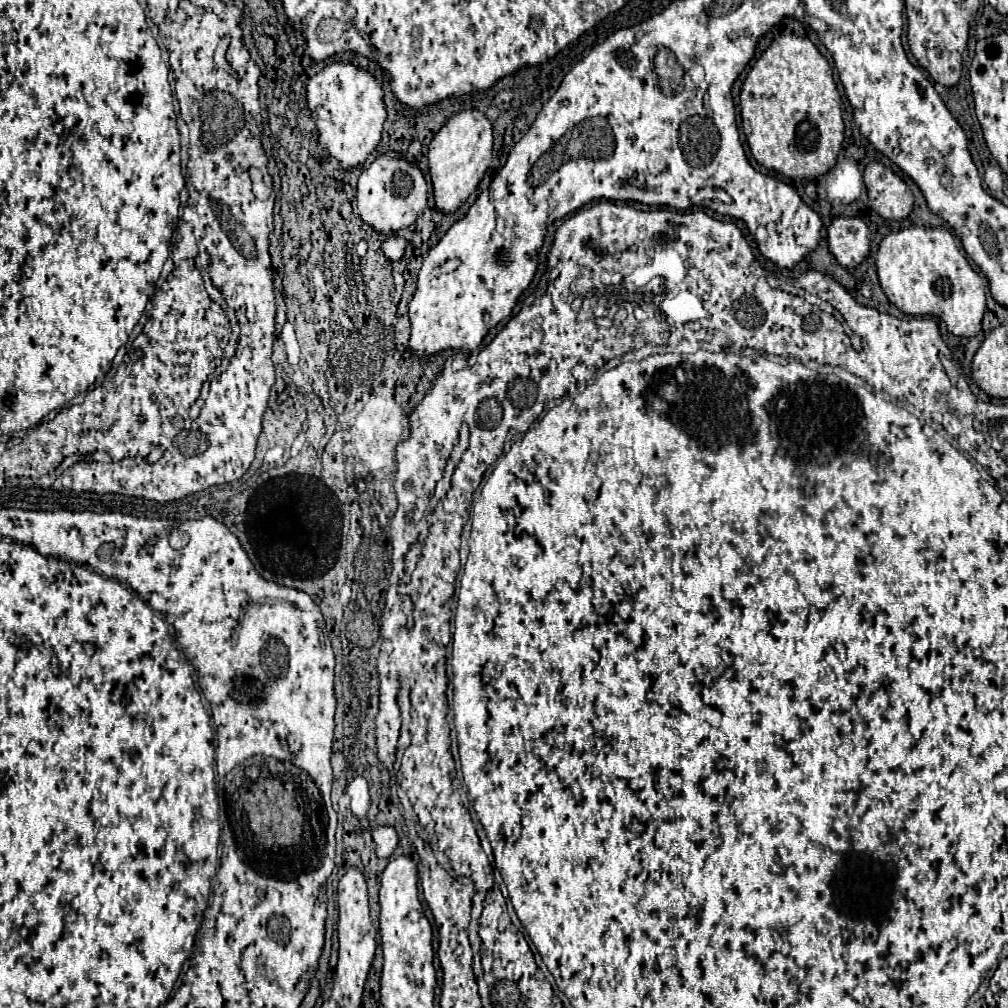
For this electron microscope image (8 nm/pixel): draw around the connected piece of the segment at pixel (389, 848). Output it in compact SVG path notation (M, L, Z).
M374 826L370 830L370 834L372 834L372 840L376 844L378 858L388 858L396 850L398 836L396 836L394 828L390 828L390 826Z

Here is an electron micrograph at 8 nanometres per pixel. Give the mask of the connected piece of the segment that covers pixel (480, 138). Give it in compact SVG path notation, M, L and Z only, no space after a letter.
M476 108L462 110L448 118L448 122L434 134L428 146L430 176L434 186L436 208L442 212L456 212L460 204L476 190L484 172L492 162L492 124Z

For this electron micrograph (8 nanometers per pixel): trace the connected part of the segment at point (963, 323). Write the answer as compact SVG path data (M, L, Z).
M910 226L884 236L876 252L876 272L884 294L898 310L912 316L938 316L954 336L976 336L980 332L986 286L946 228Z

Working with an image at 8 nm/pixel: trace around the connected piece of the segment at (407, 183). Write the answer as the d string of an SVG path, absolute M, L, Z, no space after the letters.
M388 150L386 154L374 158L372 164L364 168L364 172L360 174L358 190L356 190L356 206L358 206L360 218L366 224L370 224L374 230L392 234L382 242L382 252L390 262L402 260L408 246L408 242L404 242L404 236L394 232L414 224L416 218L424 212L426 200L428 200L428 184L424 180L422 170L394 150Z

